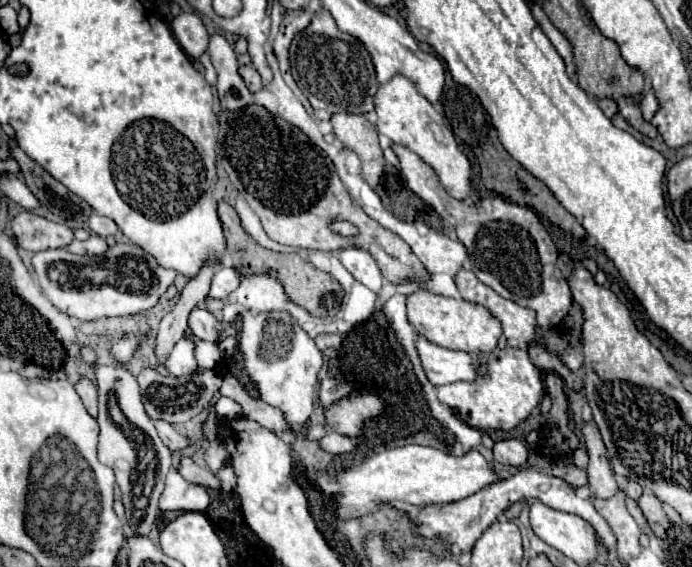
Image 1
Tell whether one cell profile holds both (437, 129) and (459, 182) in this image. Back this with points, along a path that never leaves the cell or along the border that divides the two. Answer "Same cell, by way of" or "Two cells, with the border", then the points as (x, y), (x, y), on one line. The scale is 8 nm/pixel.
Same cell, by way of (452, 147)

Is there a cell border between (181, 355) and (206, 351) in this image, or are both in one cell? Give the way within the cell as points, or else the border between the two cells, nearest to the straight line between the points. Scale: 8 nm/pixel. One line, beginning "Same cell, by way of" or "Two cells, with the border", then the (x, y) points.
Two cells, with the border (186, 336), (187, 339), (189, 339), (189, 341), (191, 341), (191, 343), (193, 344), (194, 356), (197, 365), (199, 366), (199, 370)

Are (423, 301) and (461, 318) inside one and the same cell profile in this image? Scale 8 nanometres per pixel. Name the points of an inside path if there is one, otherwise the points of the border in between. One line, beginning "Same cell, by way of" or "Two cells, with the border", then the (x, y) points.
Same cell, by way of (436, 323)

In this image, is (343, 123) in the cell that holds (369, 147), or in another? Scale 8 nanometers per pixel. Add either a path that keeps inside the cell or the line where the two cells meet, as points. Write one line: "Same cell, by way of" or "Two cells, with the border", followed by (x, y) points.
Same cell, by way of (358, 132)

